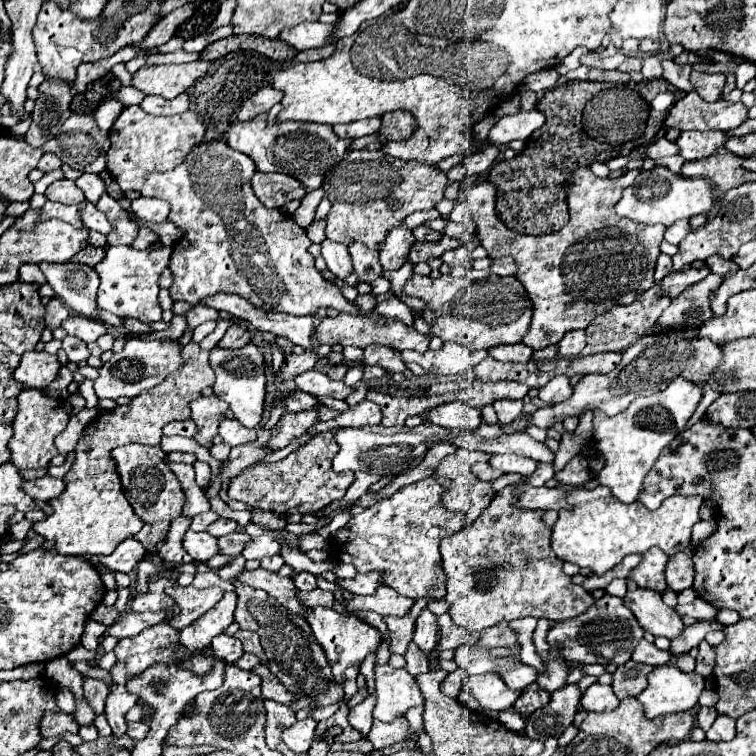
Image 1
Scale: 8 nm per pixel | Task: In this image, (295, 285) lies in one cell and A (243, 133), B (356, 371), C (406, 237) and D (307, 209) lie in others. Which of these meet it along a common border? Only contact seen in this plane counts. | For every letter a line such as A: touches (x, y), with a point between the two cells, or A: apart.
A: touches (242, 152)
B: apart
C: apart
D: touches (297, 223)

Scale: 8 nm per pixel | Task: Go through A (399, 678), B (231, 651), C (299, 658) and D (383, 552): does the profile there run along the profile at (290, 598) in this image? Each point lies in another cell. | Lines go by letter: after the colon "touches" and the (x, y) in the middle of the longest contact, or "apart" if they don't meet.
A: apart
B: apart
C: touches (285, 606)
D: apart

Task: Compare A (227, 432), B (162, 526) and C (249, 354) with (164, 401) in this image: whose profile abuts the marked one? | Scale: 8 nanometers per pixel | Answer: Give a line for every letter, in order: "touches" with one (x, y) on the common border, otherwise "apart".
A: apart
B: touches (121, 482)
C: touches (211, 368)

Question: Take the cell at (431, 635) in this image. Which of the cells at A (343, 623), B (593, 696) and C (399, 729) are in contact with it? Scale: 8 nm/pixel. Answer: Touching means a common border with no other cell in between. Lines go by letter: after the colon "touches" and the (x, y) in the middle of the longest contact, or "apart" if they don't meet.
A: apart
B: apart
C: apart

